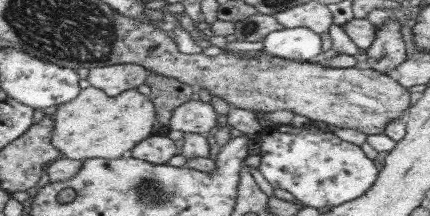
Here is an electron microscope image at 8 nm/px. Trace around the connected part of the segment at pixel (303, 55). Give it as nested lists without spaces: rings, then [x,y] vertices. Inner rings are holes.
[[[307,27],[283,28],[263,38],[263,50],[280,59],[314,61],[323,51],[323,40]]]

